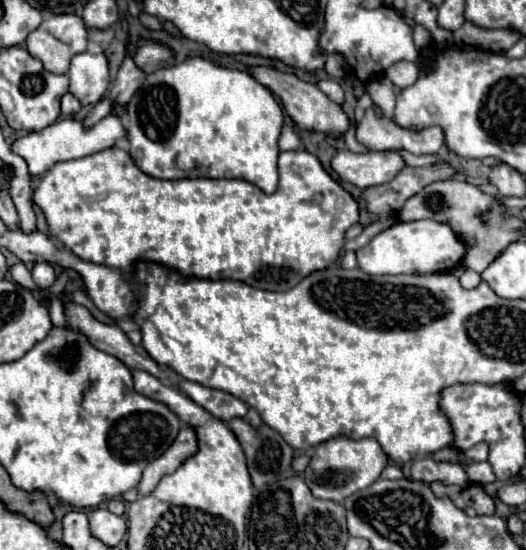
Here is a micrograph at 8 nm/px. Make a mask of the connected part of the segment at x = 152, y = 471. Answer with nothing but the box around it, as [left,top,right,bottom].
[139,425,199,497]

